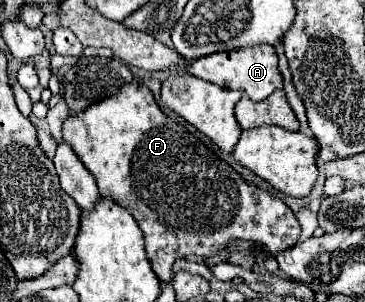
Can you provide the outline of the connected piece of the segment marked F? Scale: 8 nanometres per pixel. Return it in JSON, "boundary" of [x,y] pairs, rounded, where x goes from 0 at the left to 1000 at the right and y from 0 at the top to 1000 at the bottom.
{"boundary":[[[362,268],[334,288],[323,315],[279,328],[279,341],[258,341],[258,354],[236,354],[225,381],[186,381],[170,407],[170,460],[258,579],[274,646],[334,685],[351,685],[389,765],[400,844],[444,944],[471,930],[471,871],[488,851],[510,851],[521,838],[575,851],[641,791],[712,805],[734,838],[762,844],[767,831],[800,818],[822,778],[822,738],[778,679],[778,666],[679,613],[625,540],[592,513],[592,487],[564,447],[532,421],[515,427],[460,394],[427,348],[416,301],[384,268]]]}

